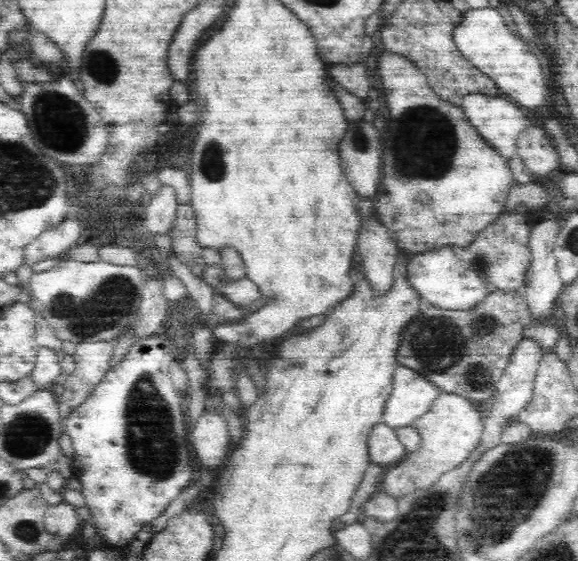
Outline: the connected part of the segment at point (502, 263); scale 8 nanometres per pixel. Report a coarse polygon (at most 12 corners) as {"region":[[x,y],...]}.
{"region":[[502,214],[470,248],[409,255],[422,300],[472,306],[520,286],[530,224]]}

